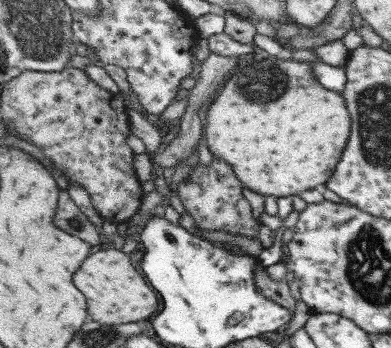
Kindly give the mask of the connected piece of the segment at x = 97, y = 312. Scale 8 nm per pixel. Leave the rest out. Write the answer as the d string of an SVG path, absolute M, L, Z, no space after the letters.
M119 248L94 253L82 265L82 271L78 271L78 275L74 275L74 283L78 283L78 289L88 297L92 319L100 321L104 325L144 321L152 313L158 311L156 291L148 285L146 277L132 265L130 255Z

